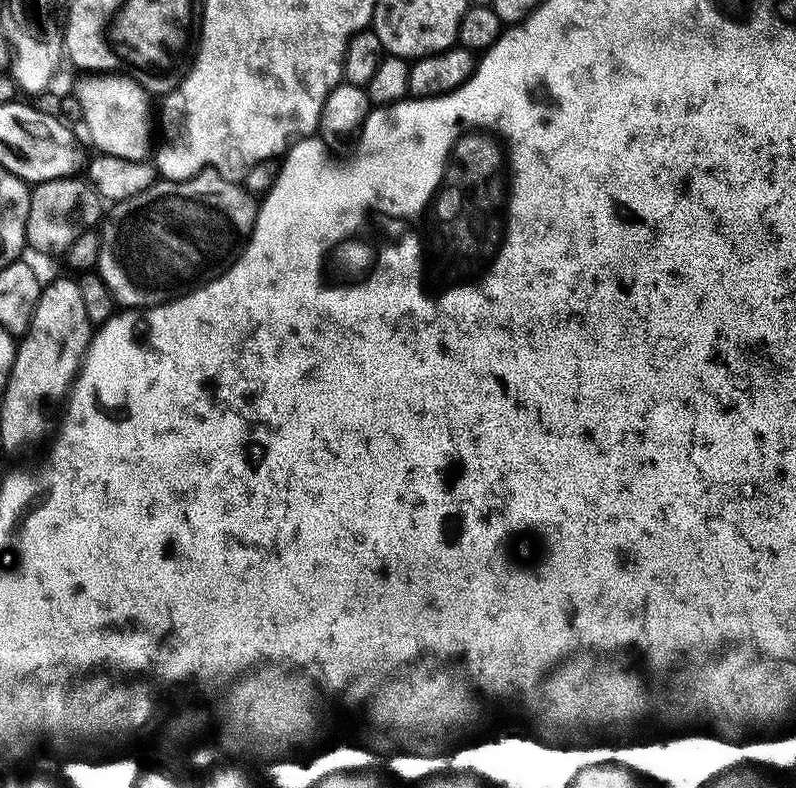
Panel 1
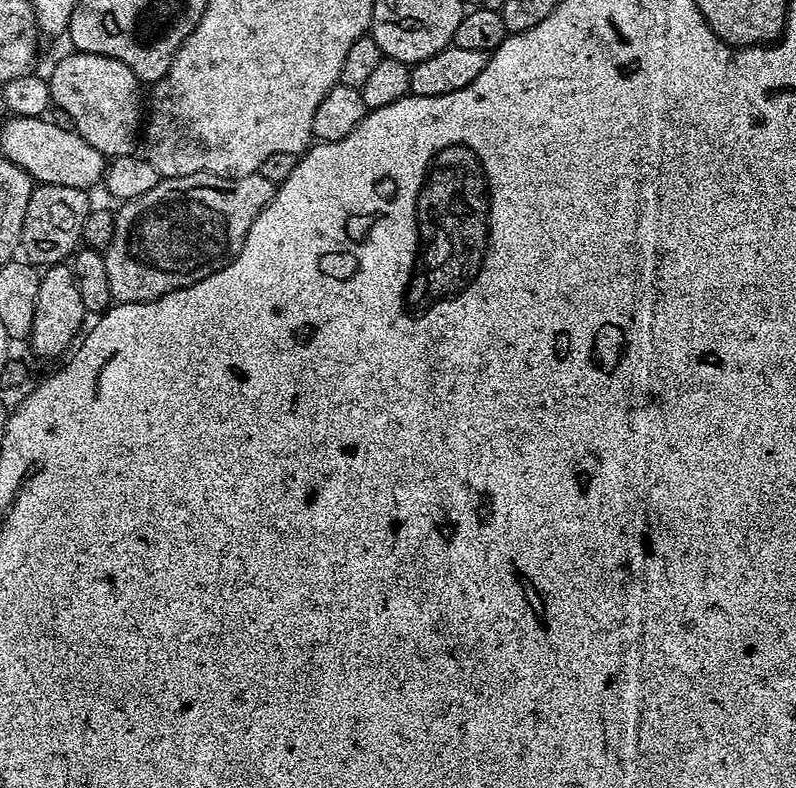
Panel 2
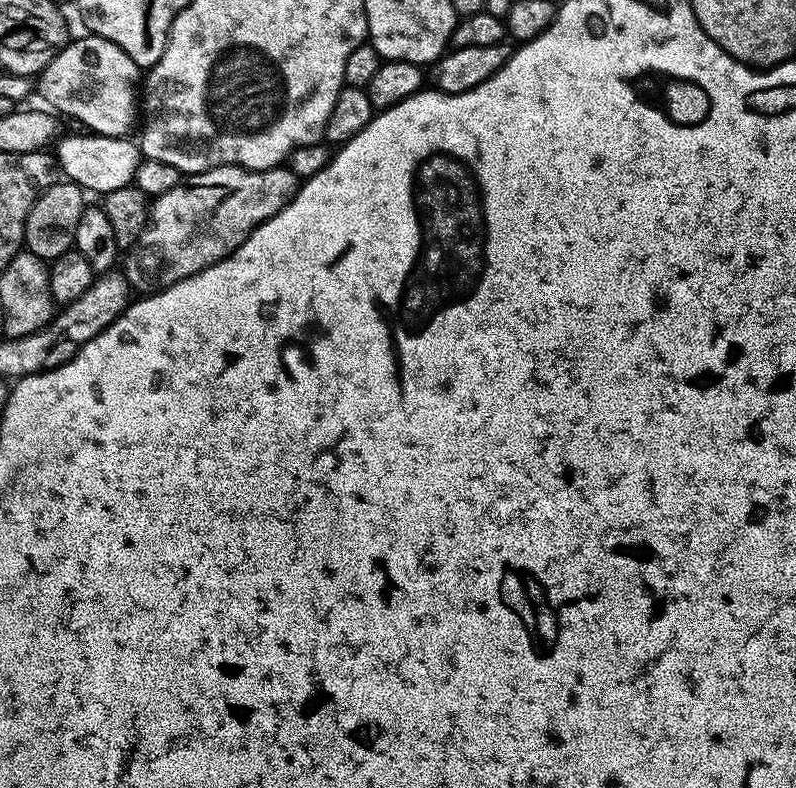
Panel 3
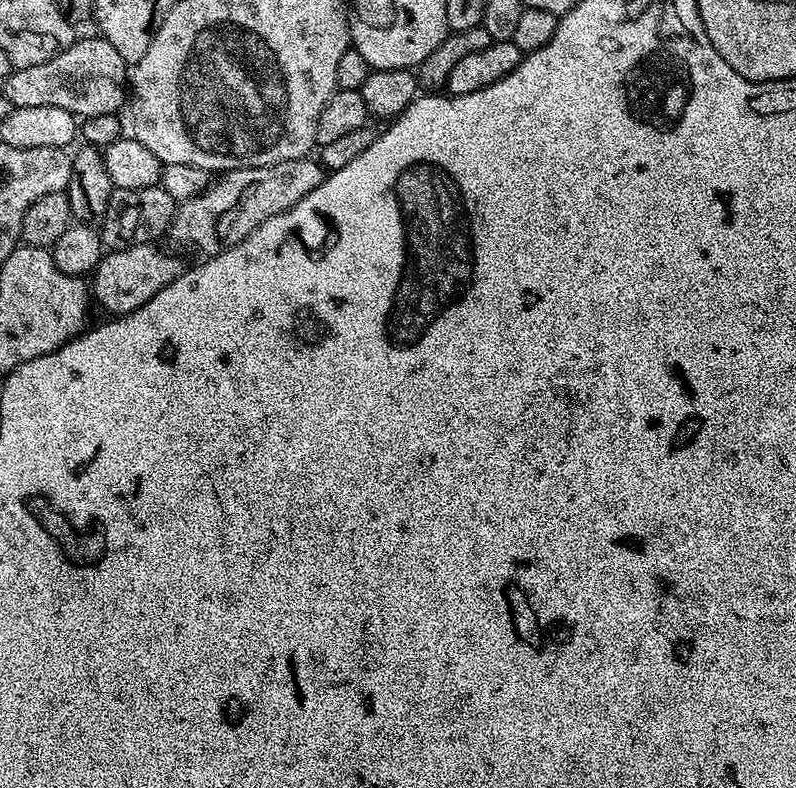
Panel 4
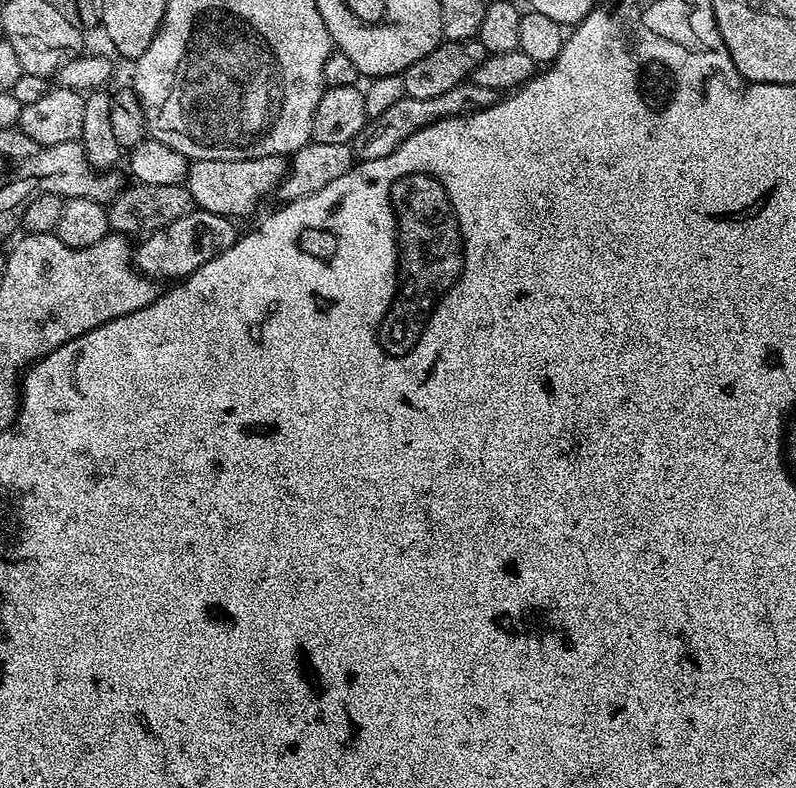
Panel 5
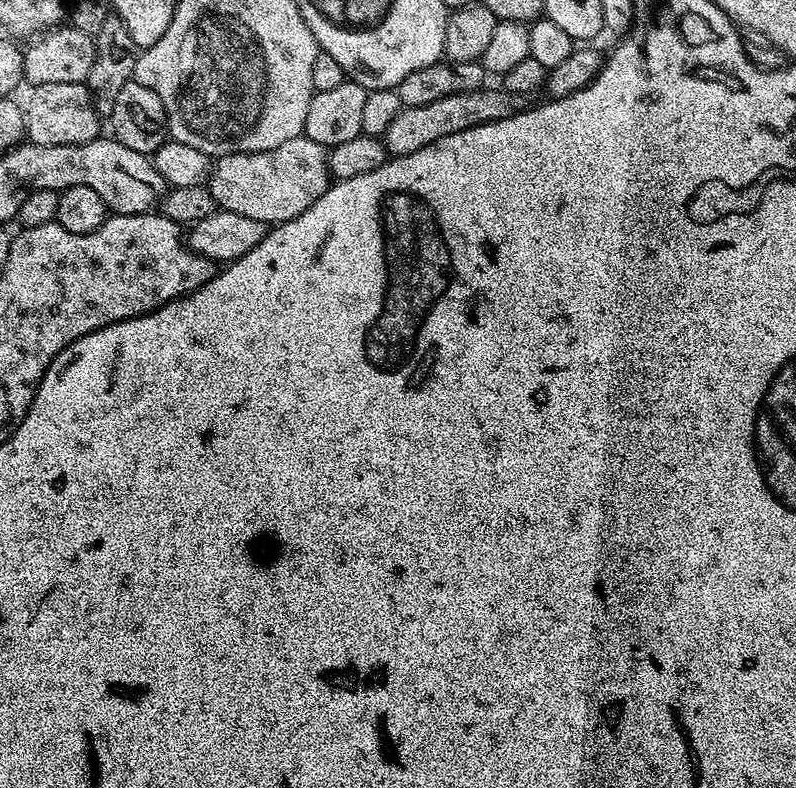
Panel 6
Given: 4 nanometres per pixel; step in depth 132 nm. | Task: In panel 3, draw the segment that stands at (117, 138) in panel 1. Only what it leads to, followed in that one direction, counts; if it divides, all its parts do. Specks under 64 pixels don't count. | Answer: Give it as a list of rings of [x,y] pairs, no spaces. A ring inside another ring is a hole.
[[[84,34],[81,40],[73,39],[43,69],[36,80],[36,92],[57,113],[64,113],[84,124],[91,133],[106,137],[129,135],[138,118],[138,104],[134,102],[134,88],[140,80],[140,69],[121,47],[101,36]]]

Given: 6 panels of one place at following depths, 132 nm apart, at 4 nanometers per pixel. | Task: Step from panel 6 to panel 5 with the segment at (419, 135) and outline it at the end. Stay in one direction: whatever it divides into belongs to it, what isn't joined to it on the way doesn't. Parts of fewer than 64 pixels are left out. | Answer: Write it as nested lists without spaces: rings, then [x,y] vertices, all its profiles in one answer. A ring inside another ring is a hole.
[[[471,80],[464,81],[454,88],[446,90],[445,93],[438,94],[435,98],[410,98],[404,95],[398,102],[394,102],[389,109],[371,117],[364,124],[362,130],[351,142],[353,157],[357,161],[377,161],[379,158],[386,158],[386,155],[392,154],[410,134],[417,133],[426,125],[430,125],[434,121],[444,120],[446,117],[468,115],[480,109],[489,108],[490,105],[496,104],[499,99],[500,94],[496,90],[479,86]]]

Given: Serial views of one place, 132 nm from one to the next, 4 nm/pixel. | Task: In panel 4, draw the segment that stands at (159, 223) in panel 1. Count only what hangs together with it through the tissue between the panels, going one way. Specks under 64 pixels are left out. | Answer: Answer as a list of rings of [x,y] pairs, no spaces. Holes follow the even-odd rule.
[[[308,156],[270,166],[233,168],[213,179],[204,191],[177,207],[170,236],[180,244],[189,244],[204,252],[205,257],[216,256],[238,246],[238,242],[258,230],[262,222],[293,208],[322,183],[325,175],[325,169]]]

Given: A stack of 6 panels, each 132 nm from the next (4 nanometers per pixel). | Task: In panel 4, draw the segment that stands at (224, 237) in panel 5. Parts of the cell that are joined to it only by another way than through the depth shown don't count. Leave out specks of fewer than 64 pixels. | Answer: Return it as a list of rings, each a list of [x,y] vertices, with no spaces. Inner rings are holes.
[[[155,243],[139,244],[117,252],[108,250],[101,255],[99,266],[90,276],[90,292],[95,303],[97,300],[108,311],[109,317],[125,316],[138,310],[150,302],[158,290],[170,286],[170,282],[180,276],[182,265],[179,258],[156,247],[160,246]]]

